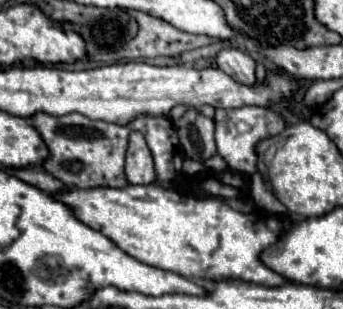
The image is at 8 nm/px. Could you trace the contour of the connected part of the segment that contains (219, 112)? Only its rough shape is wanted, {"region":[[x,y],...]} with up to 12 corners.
{"region":[[216,109],[218,155],[254,173],[258,141],[282,133],[272,109]]}

